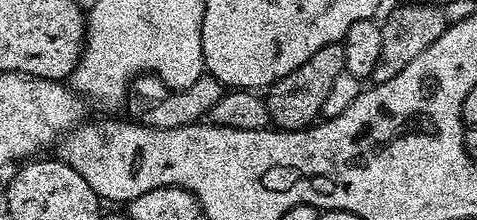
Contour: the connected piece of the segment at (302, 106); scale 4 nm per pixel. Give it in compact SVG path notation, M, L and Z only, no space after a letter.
M343 44L328 45L307 63L295 67L291 75L281 77L274 85L268 86L265 106L269 108L270 122L278 129L307 129L321 117L323 102L327 100L327 94L331 92L331 86L339 75L345 72L345 56L343 55Z

